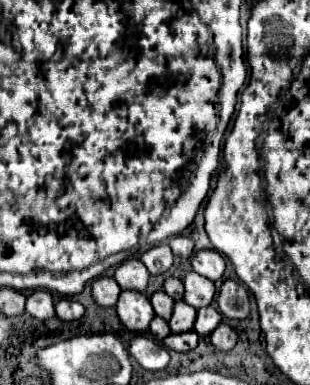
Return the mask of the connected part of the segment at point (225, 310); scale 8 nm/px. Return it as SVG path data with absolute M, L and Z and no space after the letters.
M226 279L218 293L218 309L228 319L246 319L250 315L250 295L238 281Z

